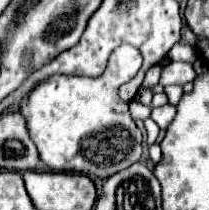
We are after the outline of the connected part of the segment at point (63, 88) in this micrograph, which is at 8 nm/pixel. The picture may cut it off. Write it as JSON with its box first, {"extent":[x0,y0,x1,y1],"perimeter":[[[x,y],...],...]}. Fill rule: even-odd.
{"extent":[20,44,142,180],"perimeter":[[[124,44],[112,52],[102,76],[52,76],[40,82],[22,100],[20,112],[28,122],[40,160],[50,170],[76,172],[104,180],[142,158],[142,134],[130,116],[128,104],[120,102],[118,96],[118,88],[128,82],[140,66],[140,52]]]}

